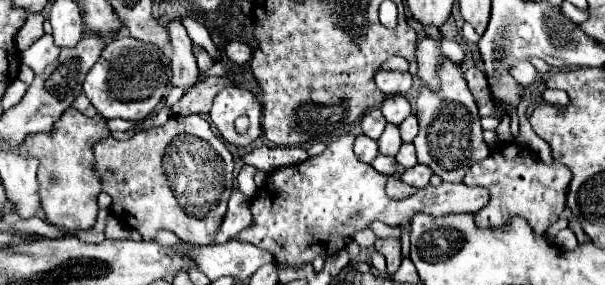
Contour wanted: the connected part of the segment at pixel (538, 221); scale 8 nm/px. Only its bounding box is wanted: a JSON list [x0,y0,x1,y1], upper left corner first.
[467,142,571,236]

